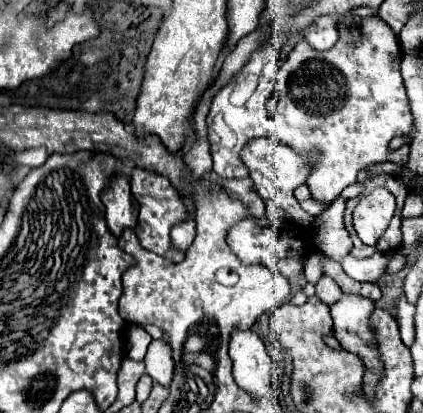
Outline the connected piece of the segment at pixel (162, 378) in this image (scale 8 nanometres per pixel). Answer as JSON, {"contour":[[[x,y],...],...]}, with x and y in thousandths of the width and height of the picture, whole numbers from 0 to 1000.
{"contour":[[[371,821],[357,826],[352,850],[348,850],[348,908],[376,927],[376,932],[400,932],[409,913],[409,869],[404,869],[404,840]]]}

